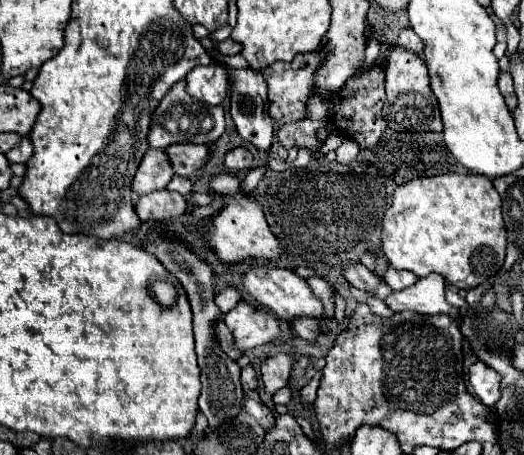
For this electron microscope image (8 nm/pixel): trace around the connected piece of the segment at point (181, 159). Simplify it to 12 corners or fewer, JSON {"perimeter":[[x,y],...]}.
{"perimeter":[[208,145],[168,147],[174,173],[196,177],[210,159]]}

